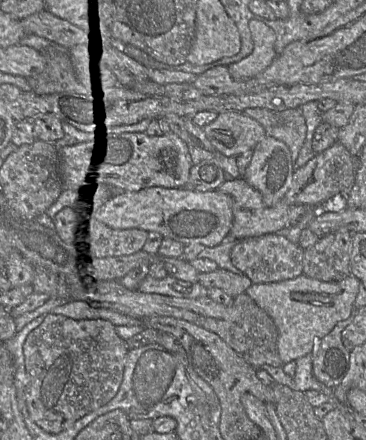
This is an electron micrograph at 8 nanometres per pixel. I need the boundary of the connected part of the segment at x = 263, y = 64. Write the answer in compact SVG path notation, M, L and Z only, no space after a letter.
M251 20L249 29L254 43L252 53L227 66L230 75L235 80L247 80L256 77L269 67L277 57L274 48L276 35L273 29L258 20Z

